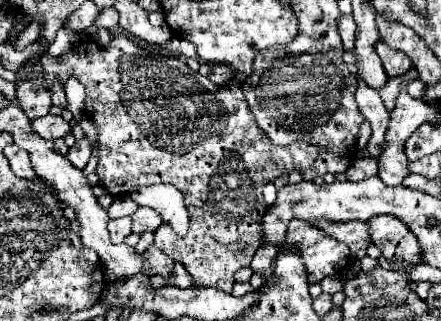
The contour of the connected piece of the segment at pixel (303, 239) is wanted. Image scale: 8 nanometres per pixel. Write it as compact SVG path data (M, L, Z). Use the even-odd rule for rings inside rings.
M291 220L287 228L287 244L283 244L283 248L295 248L301 254L309 284L343 274L349 264L349 248L345 244L311 224L303 224L303 220Z

